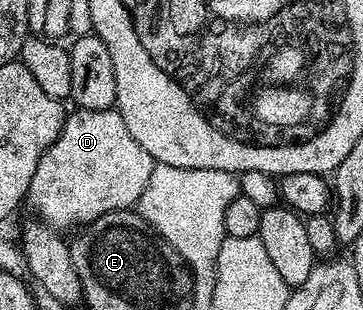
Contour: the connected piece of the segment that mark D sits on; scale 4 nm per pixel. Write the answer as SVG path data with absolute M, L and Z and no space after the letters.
M114 108L74 110L32 174L28 204L38 211L37 219L53 229L73 229L109 212L133 209L152 178L155 163L148 150L128 134L124 118Z

